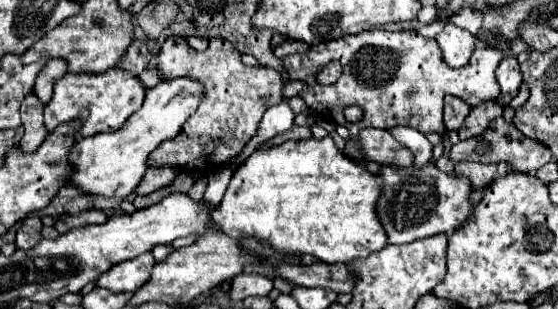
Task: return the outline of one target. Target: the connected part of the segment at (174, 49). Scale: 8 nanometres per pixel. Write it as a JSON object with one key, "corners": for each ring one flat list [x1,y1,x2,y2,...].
{"corners":[[170,35,158,53,158,69,166,75,166,79,188,75,188,77,202,81,206,85,206,97,202,99,196,113,182,127,182,131,174,139,162,143,156,151,152,151,150,165,178,165,182,169,192,169,196,173,210,173,210,171,226,165,230,159,234,159,234,155,238,155,238,151,242,151,242,147,248,143,248,139,258,129,258,123,260,123,264,111,270,105,276,105,282,101,284,79,280,77,280,73,270,67,246,67,240,61,240,53,226,39,210,39,210,47,200,53,200,51,192,49,184,37]]}

